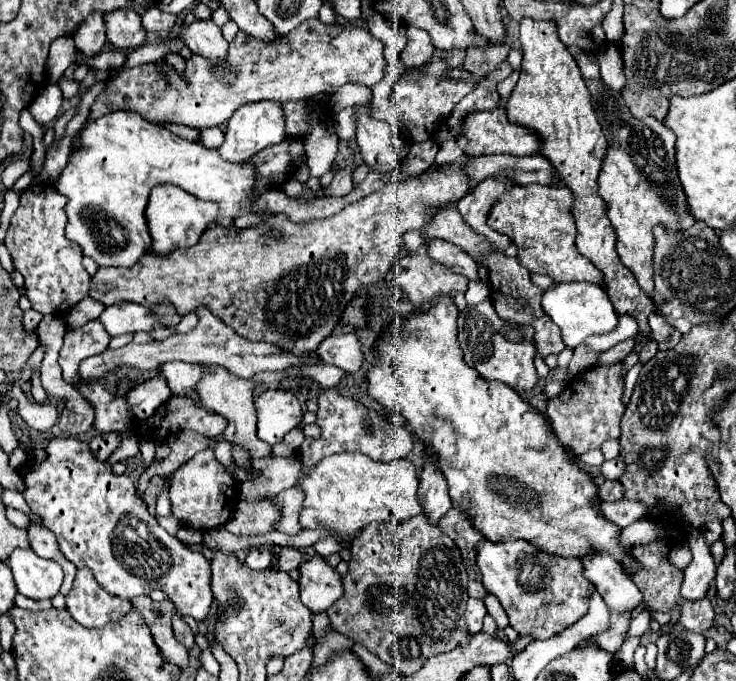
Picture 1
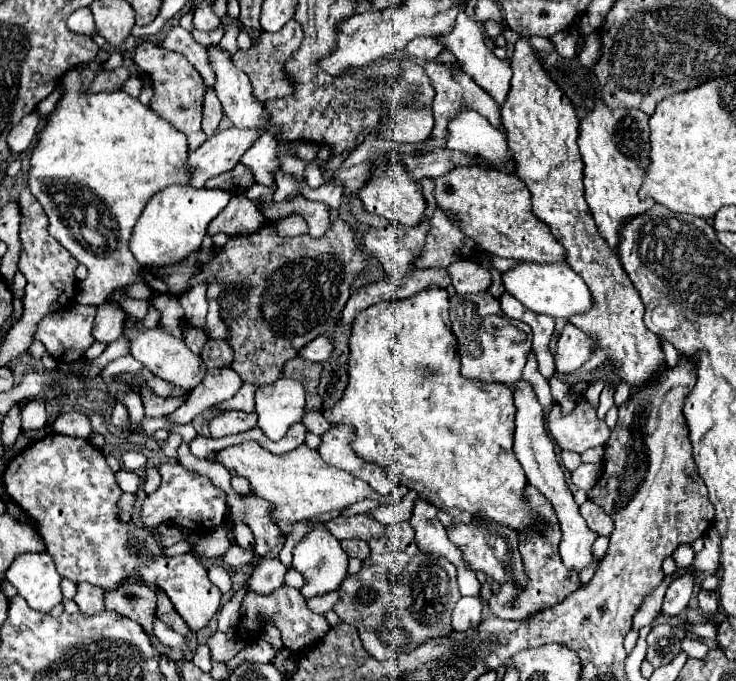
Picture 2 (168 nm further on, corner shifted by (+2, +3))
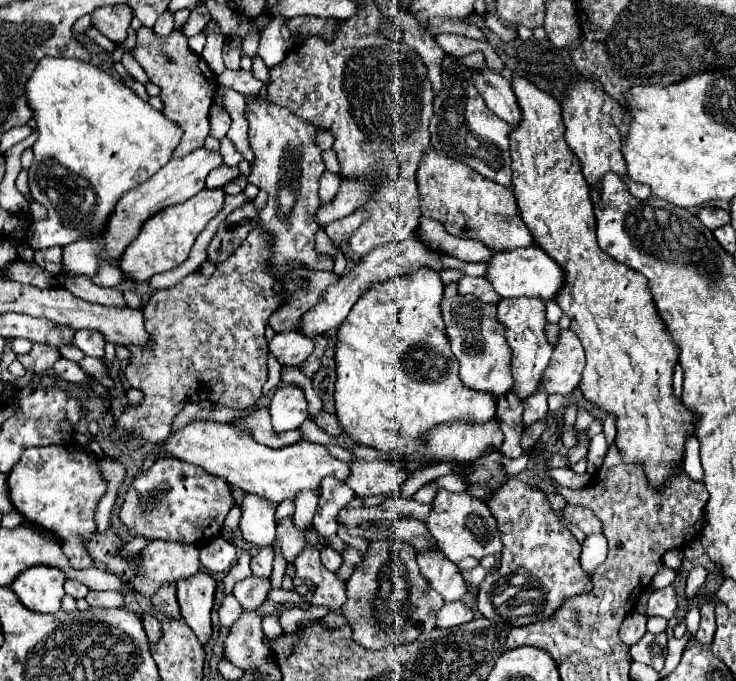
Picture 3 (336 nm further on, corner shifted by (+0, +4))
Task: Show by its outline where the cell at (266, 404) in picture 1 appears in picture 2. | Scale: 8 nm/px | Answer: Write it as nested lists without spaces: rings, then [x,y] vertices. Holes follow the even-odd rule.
[[[279,378],[269,386],[257,386],[255,412],[259,416],[257,426],[263,434],[277,442],[285,436],[291,424],[301,422],[305,412],[303,384],[289,378]]]

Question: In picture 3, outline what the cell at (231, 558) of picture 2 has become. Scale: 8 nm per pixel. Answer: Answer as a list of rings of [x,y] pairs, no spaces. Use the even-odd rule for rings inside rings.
[[[215,537],[213,541],[207,541],[201,547],[199,561],[201,561],[201,567],[205,571],[211,571],[211,573],[227,573],[237,563],[237,551],[223,537]]]

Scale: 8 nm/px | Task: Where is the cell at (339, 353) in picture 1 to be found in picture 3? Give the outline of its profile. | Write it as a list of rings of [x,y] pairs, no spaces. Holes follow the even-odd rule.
[[[275,333],[269,351],[281,367],[299,367],[313,351],[313,341],[301,333]]]

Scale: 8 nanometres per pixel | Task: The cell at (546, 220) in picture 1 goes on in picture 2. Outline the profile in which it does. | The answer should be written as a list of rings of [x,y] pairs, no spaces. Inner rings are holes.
[[[461,166],[435,178],[435,200],[461,220],[461,230],[491,256],[515,258],[519,262],[565,262],[565,250],[553,238],[549,226],[531,208],[529,188],[513,174],[503,174],[485,166]]]

